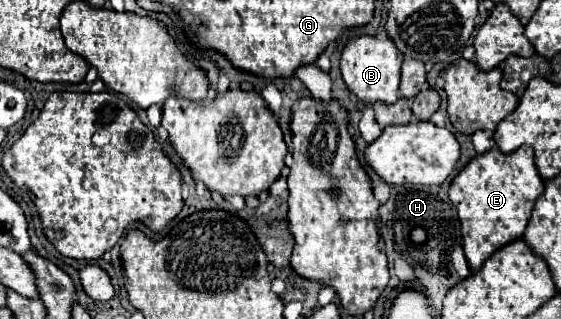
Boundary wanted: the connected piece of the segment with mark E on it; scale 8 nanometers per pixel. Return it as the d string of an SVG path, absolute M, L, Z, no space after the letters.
M494 146L472 158L456 174L448 194L462 222L462 246L472 272L476 272L494 250L524 236L532 206L542 192L544 180L538 176L534 150L530 146L520 146L512 154L504 154Z

